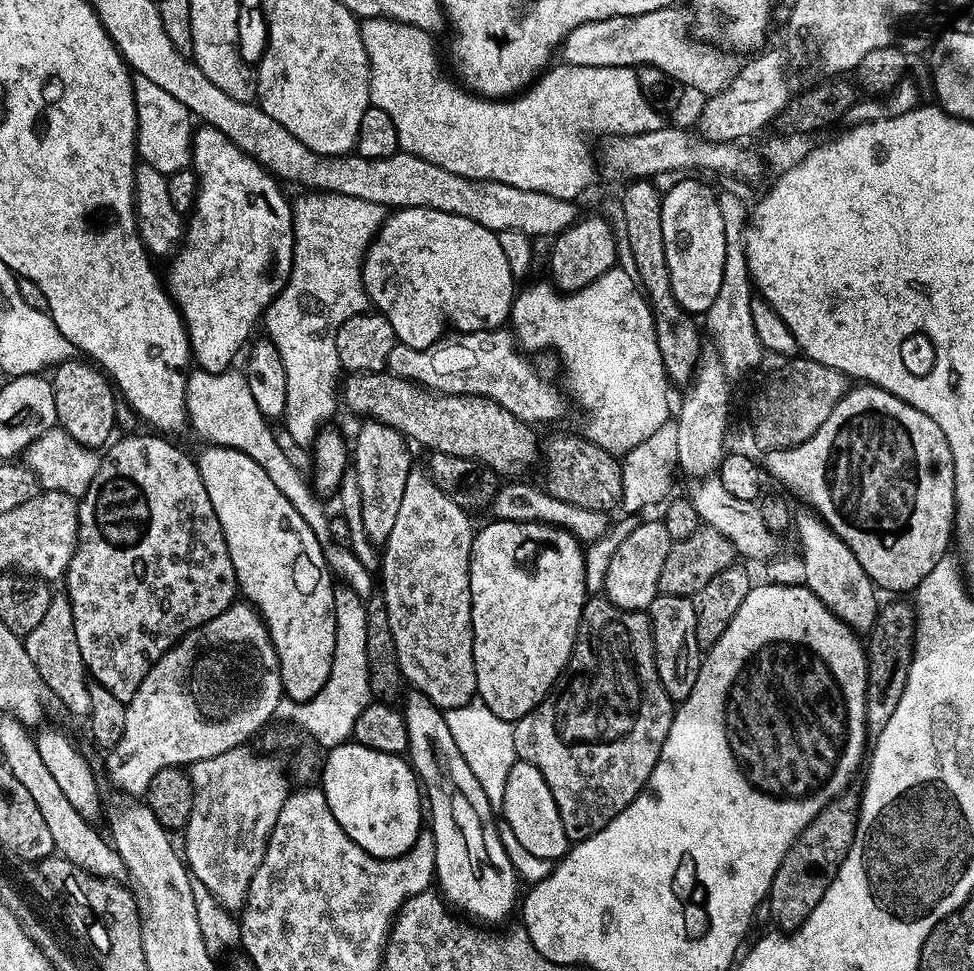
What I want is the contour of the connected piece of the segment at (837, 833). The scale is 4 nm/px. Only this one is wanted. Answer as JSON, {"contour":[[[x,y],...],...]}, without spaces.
{"contour":[[[843,792],[813,818],[810,826],[806,826],[806,830],[802,830],[802,834],[798,834],[796,841],[786,850],[766,897],[766,908],[772,911],[773,922],[784,931],[781,933],[795,933],[810,918],[818,902],[822,902],[852,845],[859,815],[860,792]]]}

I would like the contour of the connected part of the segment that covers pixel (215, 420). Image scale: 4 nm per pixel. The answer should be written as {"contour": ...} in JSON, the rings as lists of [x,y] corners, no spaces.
{"contour":[[[203,370],[189,371],[187,373],[188,385],[184,391],[184,410],[187,423],[192,423],[192,428],[208,440],[209,445],[217,448],[233,448],[258,462],[266,474],[270,474],[270,482],[286,494],[288,501],[306,518],[310,530],[318,538],[322,545],[331,545],[332,532],[328,529],[328,516],[324,508],[319,504],[317,493],[304,482],[304,476],[296,469],[296,464],[284,453],[282,445],[276,441],[272,433],[273,425],[265,419],[262,410],[254,402],[250,394],[250,386],[246,386],[246,378],[243,371],[225,370],[222,372],[205,372]]]}

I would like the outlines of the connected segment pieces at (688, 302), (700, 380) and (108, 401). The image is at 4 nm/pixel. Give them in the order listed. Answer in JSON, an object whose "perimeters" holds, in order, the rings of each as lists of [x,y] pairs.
{"perimeters":[[[[696,178],[677,179],[680,181],[660,197],[662,242],[666,242],[666,266],[670,270],[674,298],[686,311],[704,314],[717,297],[722,283],[726,237],[717,193],[712,193],[710,185],[692,179]]],[[[712,344],[703,345],[696,363],[696,373],[685,389],[686,394],[675,419],[678,426],[677,467],[693,480],[711,477],[719,469],[725,454],[726,420],[730,414],[728,385],[717,350]]],[[[69,358],[55,365],[54,372],[56,376],[51,377],[51,382],[57,425],[84,448],[103,449],[113,439],[112,431],[116,428],[118,396],[109,377],[84,358]]]]}

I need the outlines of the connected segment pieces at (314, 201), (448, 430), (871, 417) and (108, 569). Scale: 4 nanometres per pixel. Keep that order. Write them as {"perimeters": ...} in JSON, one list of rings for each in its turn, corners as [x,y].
{"perimeters":[[[[310,192],[304,195],[308,196],[302,196],[292,204],[294,250],[291,276],[268,307],[266,336],[278,350],[282,366],[286,366],[286,410],[282,425],[294,443],[308,446],[331,421],[328,419],[335,414],[336,404],[338,408],[338,385],[342,380],[336,349],[338,326],[342,326],[346,318],[354,318],[359,312],[369,311],[370,301],[364,289],[362,265],[369,244],[376,239],[376,233],[384,225],[386,210],[380,204],[362,202],[362,198],[339,196],[336,193]]],[[[358,372],[349,375],[342,384],[342,404],[352,412],[357,412],[360,418],[377,420],[380,424],[398,430],[413,445],[421,444],[432,452],[445,452],[458,458],[470,458],[479,464],[485,464],[493,473],[508,478],[511,472],[524,472],[532,463],[537,463],[542,452],[542,444],[536,441],[537,429],[524,420],[514,418],[502,406],[481,396],[445,396],[437,394],[423,386],[417,386],[413,381],[403,380],[401,376],[393,376],[391,372]]],[[[867,382],[861,383],[859,386],[849,387],[848,392],[834,406],[834,410],[830,410],[830,418],[826,418],[826,422],[822,422],[822,426],[818,426],[816,433],[810,438],[806,438],[806,442],[802,442],[793,448],[774,448],[765,451],[763,455],[763,471],[771,479],[773,476],[778,483],[785,484],[798,499],[805,500],[809,504],[805,505],[823,520],[824,525],[835,536],[842,538],[842,542],[846,542],[846,546],[850,546],[854,558],[858,558],[858,562],[862,562],[862,570],[866,570],[866,574],[877,589],[884,591],[885,588],[886,591],[892,592],[888,594],[911,593],[922,582],[922,578],[926,578],[926,574],[930,574],[930,570],[934,570],[934,566],[938,566],[940,559],[949,551],[948,544],[950,548],[953,543],[956,518],[954,462],[950,454],[950,446],[946,442],[946,434],[942,434],[942,426],[938,426],[938,422],[934,422],[934,418],[930,418],[926,414],[922,414],[922,410],[902,402],[902,398],[890,394],[885,388],[878,388],[875,384]]],[[[152,435],[156,436],[124,436],[120,441],[117,439],[103,453],[94,478],[84,495],[78,500],[77,544],[66,573],[66,583],[68,582],[66,595],[72,604],[74,634],[78,634],[78,650],[82,650],[84,667],[90,673],[91,679],[92,676],[96,679],[94,681],[97,685],[104,687],[114,698],[123,702],[134,698],[134,694],[140,683],[146,678],[146,674],[187,632],[210,622],[210,618],[218,618],[218,614],[222,614],[238,600],[234,562],[230,562],[230,550],[226,546],[226,538],[222,534],[218,514],[214,514],[214,506],[210,506],[210,494],[206,494],[206,486],[202,482],[199,463],[193,457],[191,460],[178,445],[163,440],[160,437],[163,435]]]]}

